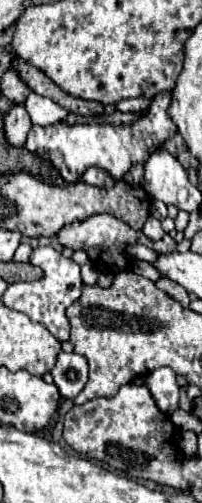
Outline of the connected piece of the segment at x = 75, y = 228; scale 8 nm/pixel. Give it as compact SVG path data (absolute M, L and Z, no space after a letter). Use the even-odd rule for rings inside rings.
M111 213L93 215L93 217L89 217L87 221L71 223L71 225L67 225L67 227L63 227L63 229L59 231L57 239L59 239L59 243L61 243L63 247L69 247L69 249L73 249L73 251L77 251L77 249L85 251L87 257L89 257L89 261L91 261L99 271L105 271L105 273L117 273L117 271L129 267L129 253L127 253L127 247L139 243L139 239L141 239L143 245L153 247L157 253L169 253L169 251L173 249L173 245L175 245L169 235L167 235L165 239L153 243L153 241L149 241L141 231L131 229L129 225L125 225L125 223L119 221L117 217L113 217Z

